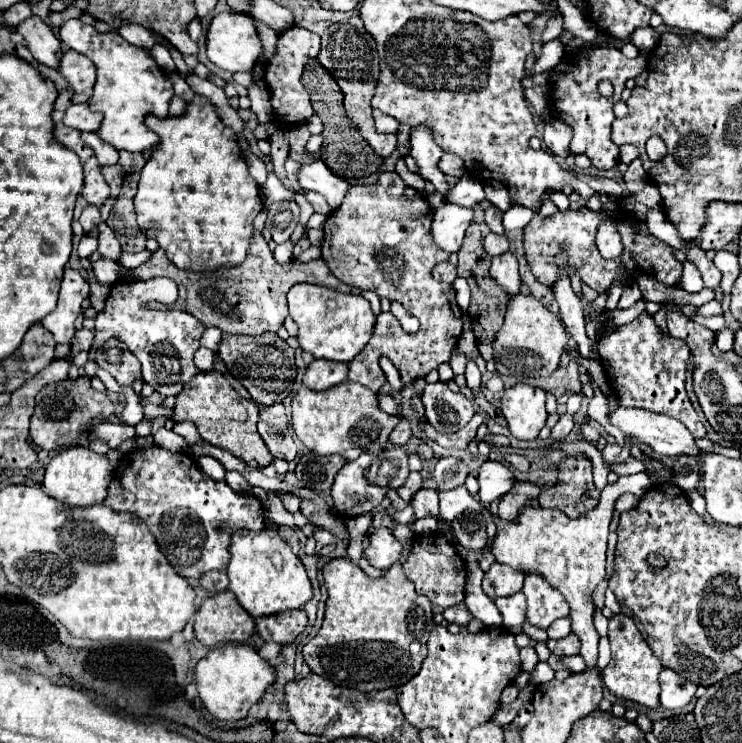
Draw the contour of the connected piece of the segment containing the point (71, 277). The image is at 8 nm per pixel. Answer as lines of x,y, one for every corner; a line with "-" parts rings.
67,268
61,280
59,290
59,304
57,308
43,318
43,326
55,336
57,342
71,342
71,336
75,336
75,320
79,318
81,302
89,294
87,280
77,272

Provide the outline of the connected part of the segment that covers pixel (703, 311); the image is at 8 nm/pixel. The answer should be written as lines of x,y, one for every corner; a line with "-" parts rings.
711,300
699,308
695,308
697,316
719,316
721,314
721,304
717,300

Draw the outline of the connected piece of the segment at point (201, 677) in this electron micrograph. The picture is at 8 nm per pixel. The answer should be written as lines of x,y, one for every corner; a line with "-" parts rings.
249,644
217,646
195,666
195,684
203,706
223,722
235,722
247,716
249,708
257,704
269,684
275,680
275,670

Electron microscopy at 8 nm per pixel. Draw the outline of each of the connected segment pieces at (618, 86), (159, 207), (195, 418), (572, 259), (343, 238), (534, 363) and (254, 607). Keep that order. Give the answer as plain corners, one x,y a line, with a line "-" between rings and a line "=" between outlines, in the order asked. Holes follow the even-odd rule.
591,46
577,54
567,54
565,60
571,62
571,68
565,76
557,78
557,82
549,88
549,100
553,108
553,116
573,126
575,136
571,140
571,152
573,154
587,154
597,168
613,168
619,158
619,148
611,142
611,124
615,120
613,106
621,98
621,92
625,88
625,82
629,78
639,76
647,68
647,60
643,56
637,56
635,60
629,60
623,56
621,50
613,46
-
601,80
609,80
615,88
615,94
611,98
603,98
597,90
597,84
=
195,96
187,102
185,114
167,116
163,120
147,114
145,126
159,136
159,144
155,144
141,170
137,194
133,198
143,234
155,238
167,252
167,258
183,270
215,272
215,268
225,268
227,264
243,264
253,236
253,220
263,210
263,200
259,184
247,170
237,138
227,136
227,126
221,122
217,108
209,100
203,100
203,96
=
217,370
199,372
183,386
183,392
175,400
177,406
173,408
173,420
193,422
205,442
231,452
233,456
245,460
251,468
263,468
273,462
271,452
267,450
263,438
257,432
259,406
253,400
241,402
237,390
227,382
225,374
=
585,206
579,208
577,212
557,212
557,214
547,216
547,218
543,218
543,216
539,216
535,212
533,220
525,226
525,254
527,254
527,260
529,260
533,276
541,284
551,286
557,280
555,254
557,254
559,248
565,248
567,254
569,254
569,274
579,272
579,276
581,276
581,280
585,284
589,284
597,292
605,292
611,286
613,278
617,276
619,268
617,268
617,262
605,260
599,254
597,246
595,246
595,230
599,226
601,216
609,218
603,212
601,214
593,214
=
387,172
379,176
377,184
365,188
355,186
345,196
339,210
329,214
325,222
321,250
329,270
349,286
401,302
407,312
421,322
417,334
405,334
399,330
399,320
395,316
377,318
371,340
349,364
349,378
373,392
385,386
379,356
387,356
399,370
401,380
411,382
439,364
449,362
451,350
461,336
461,308
455,300
455,290
451,284
441,284
431,276
433,266
449,258
431,244
431,218
433,214
423,194
405,186
397,172
=
515,296
507,304
507,314
497,338
493,342
495,348
495,368
497,374
505,376
529,376
541,378
553,374
559,366
559,358
567,348
569,334
557,314
547,310
535,296
=
265,528
263,532
239,530
231,536
229,552
231,552
231,560
227,566
229,590
253,618
303,608
311,600
313,592
305,566
291,552
291,548
277,534
277,530
273,528

